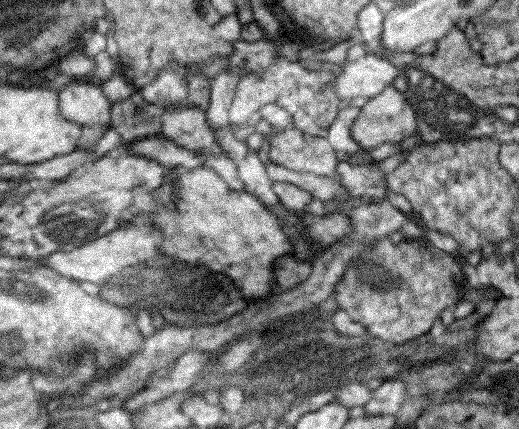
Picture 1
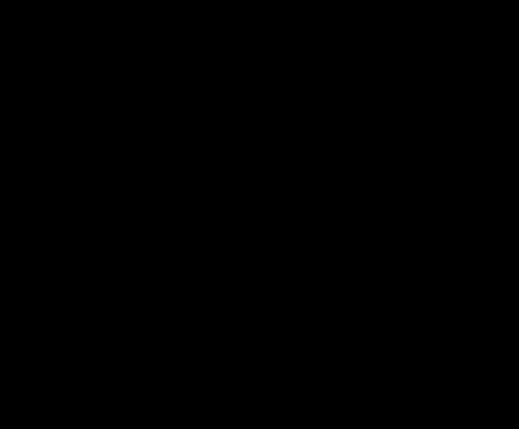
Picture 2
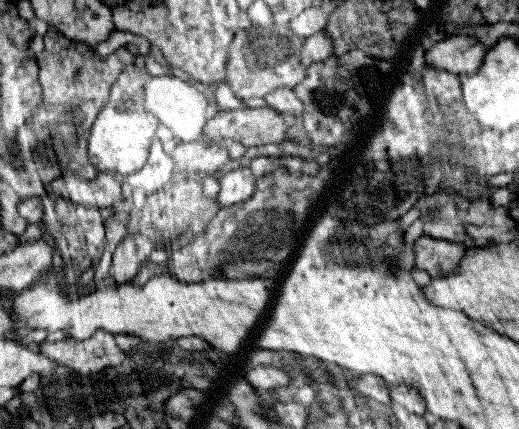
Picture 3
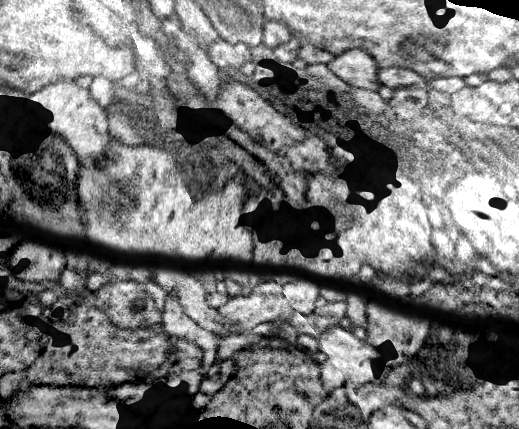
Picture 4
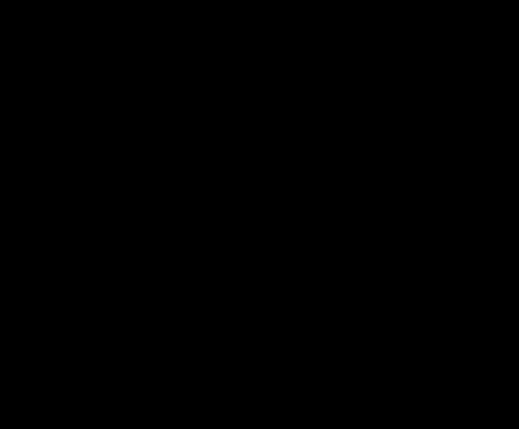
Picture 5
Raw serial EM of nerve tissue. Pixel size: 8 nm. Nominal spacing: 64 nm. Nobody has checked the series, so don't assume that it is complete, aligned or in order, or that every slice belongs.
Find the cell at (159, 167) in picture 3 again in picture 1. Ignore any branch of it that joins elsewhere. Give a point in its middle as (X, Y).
(339, 140)

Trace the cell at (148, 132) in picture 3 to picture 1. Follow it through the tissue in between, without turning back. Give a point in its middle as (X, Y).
(386, 118)

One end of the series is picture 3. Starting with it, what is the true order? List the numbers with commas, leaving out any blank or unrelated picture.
3, 4, 1

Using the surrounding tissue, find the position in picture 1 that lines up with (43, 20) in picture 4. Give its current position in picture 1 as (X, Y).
(25, 327)

